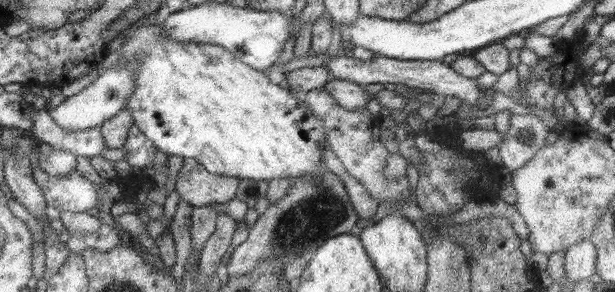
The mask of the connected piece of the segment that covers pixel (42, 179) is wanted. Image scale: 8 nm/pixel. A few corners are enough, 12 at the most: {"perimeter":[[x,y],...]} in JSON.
{"perimeter":[[33,167],[46,205],[86,213],[100,202],[77,170],[54,177]]}

